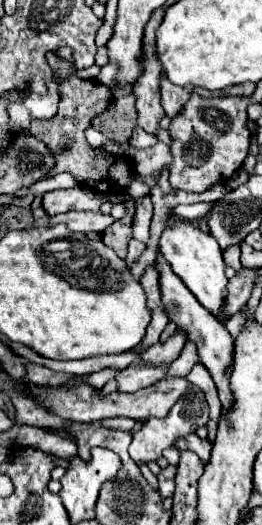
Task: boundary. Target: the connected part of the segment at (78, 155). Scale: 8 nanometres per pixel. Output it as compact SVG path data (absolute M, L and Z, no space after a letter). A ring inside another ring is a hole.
M72 69L70 75L64 79L56 77L56 81L60 83L60 105L58 105L56 117L46 119L46 121L34 119L30 123L30 133L36 139L44 141L56 153L56 159L58 159L56 169L48 177L68 171L80 183L84 183L84 185L100 191L100 193L122 193L122 191L126 191L130 181L138 179L140 175L130 171L130 165L126 159L114 157L110 153L106 153L106 161L96 161L96 151L84 139L84 129L90 125L92 117L100 115L112 103L112 97L108 97L108 85L102 85L100 81L80 79L76 69Z

